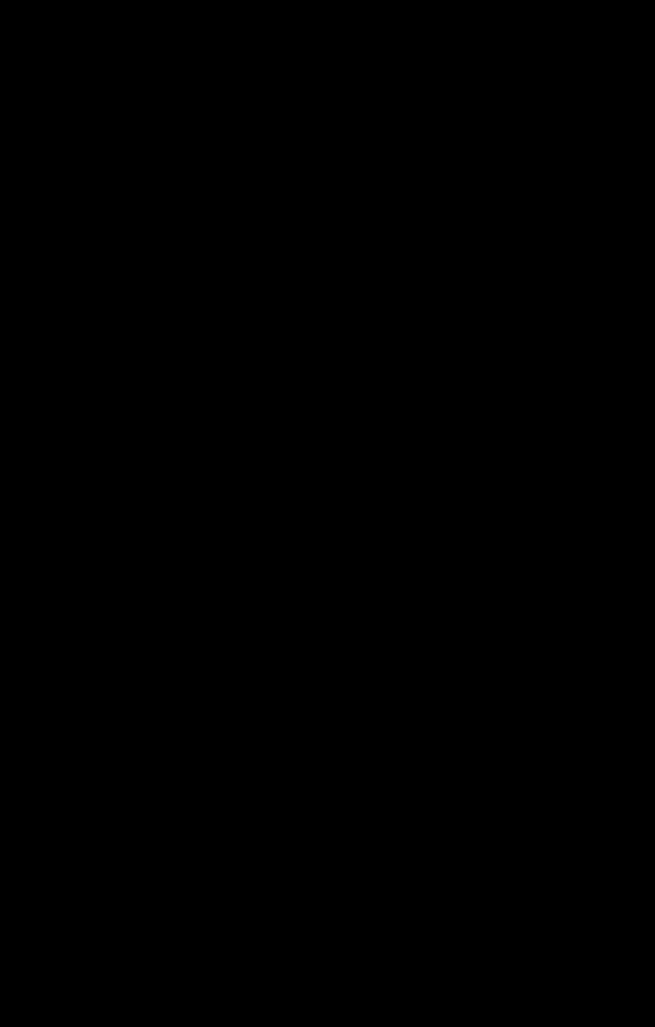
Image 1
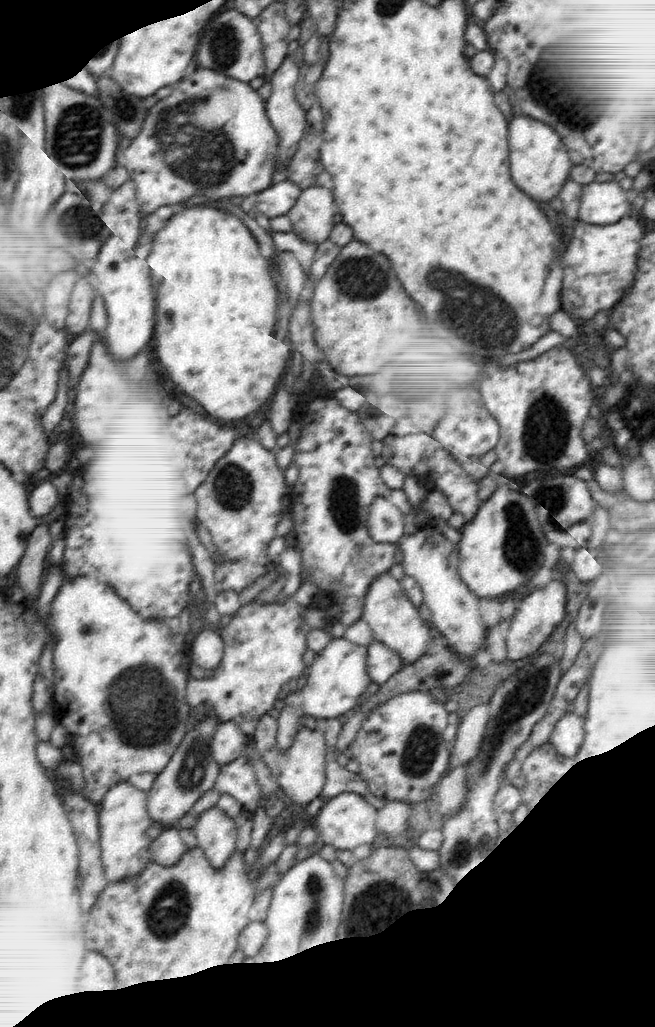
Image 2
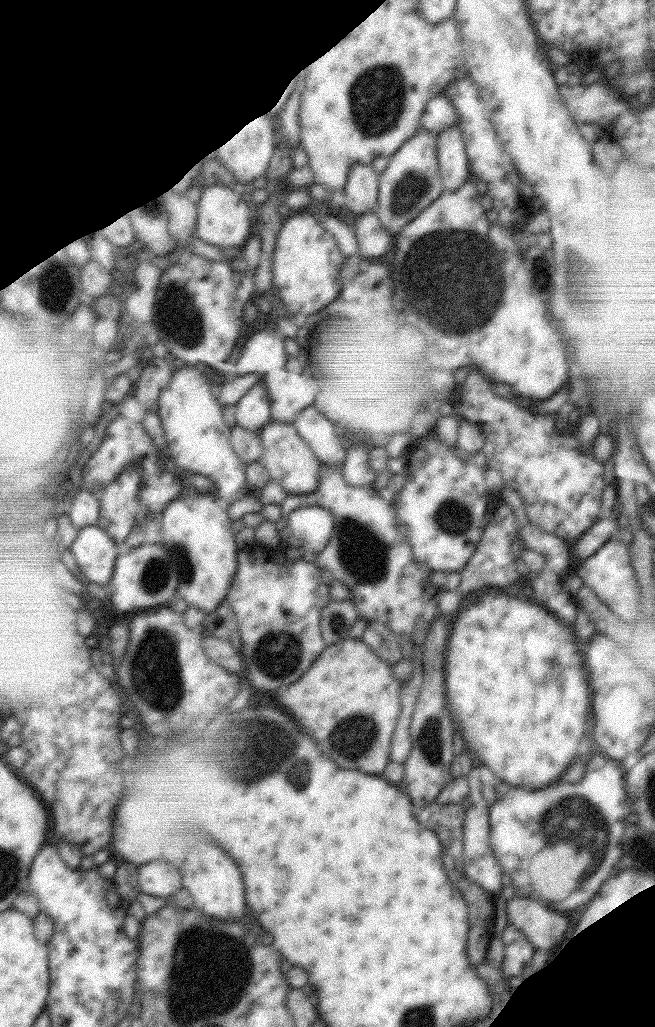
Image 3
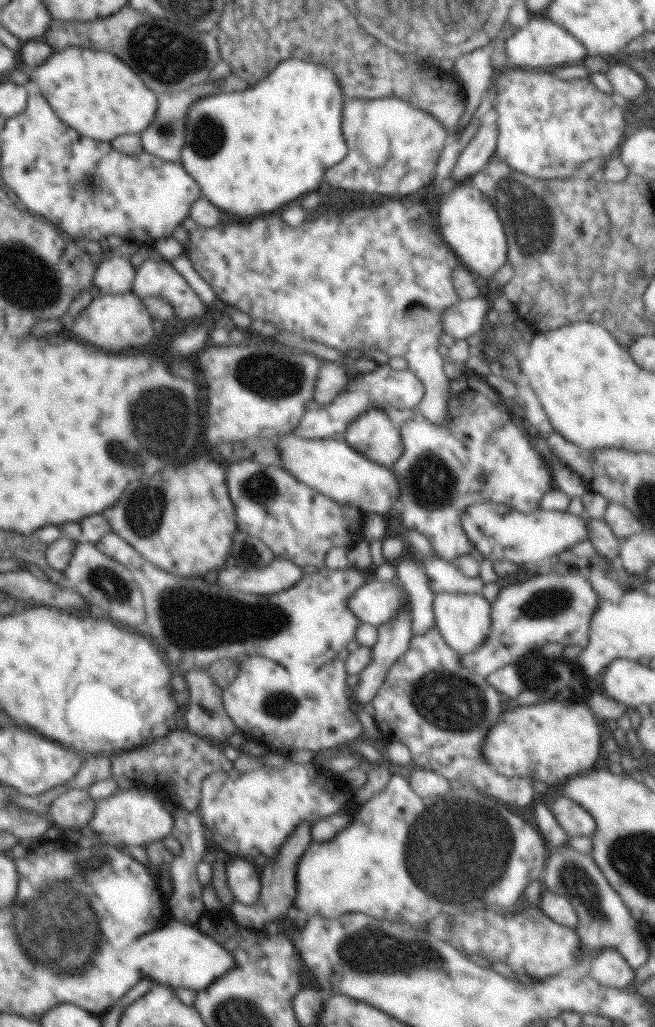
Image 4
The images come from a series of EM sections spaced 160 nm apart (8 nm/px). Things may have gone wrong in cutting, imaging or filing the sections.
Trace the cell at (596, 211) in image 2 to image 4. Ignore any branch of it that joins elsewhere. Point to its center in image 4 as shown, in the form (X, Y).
(116, 275)

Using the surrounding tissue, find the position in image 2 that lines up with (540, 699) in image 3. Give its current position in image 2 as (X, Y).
(173, 268)

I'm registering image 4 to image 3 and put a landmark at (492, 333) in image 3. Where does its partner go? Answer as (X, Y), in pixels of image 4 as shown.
(405, 854)

